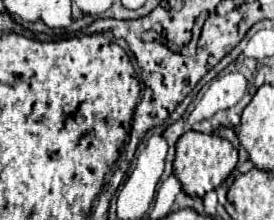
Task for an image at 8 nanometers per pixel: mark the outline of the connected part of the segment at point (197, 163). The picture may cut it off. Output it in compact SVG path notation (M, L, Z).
M185 132L175 144L175 162L173 174L179 178L183 192L189 196L203 196L209 190L215 190L237 166L237 150L221 136L201 134L201 132Z

